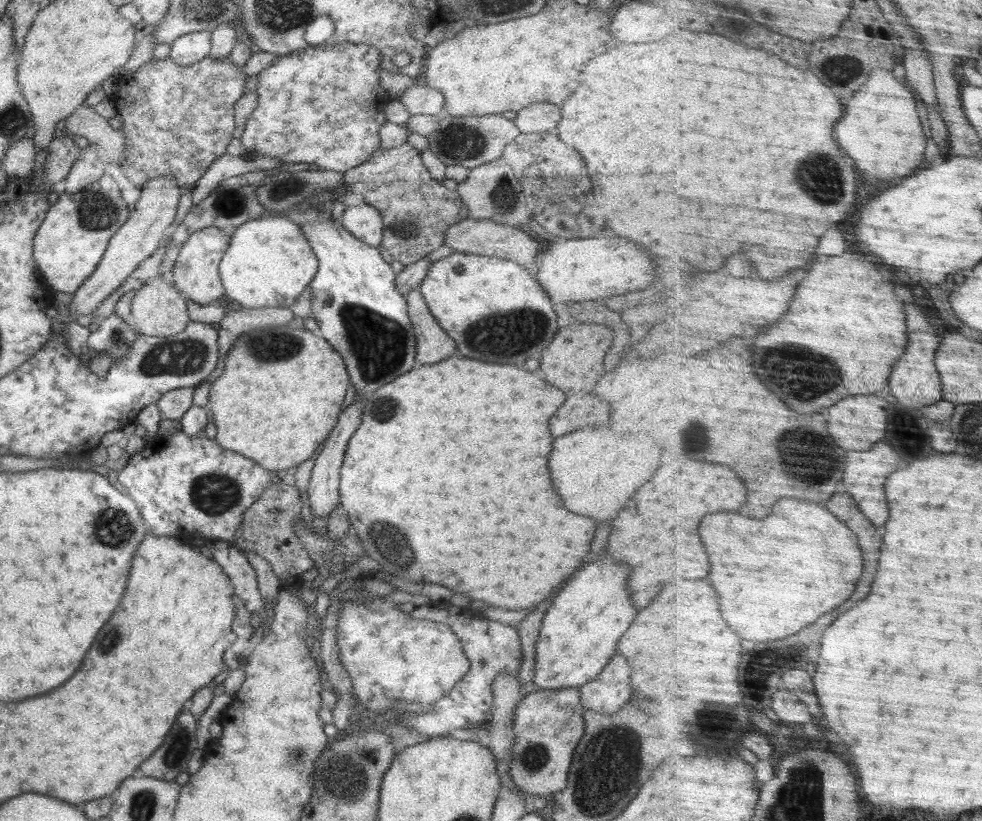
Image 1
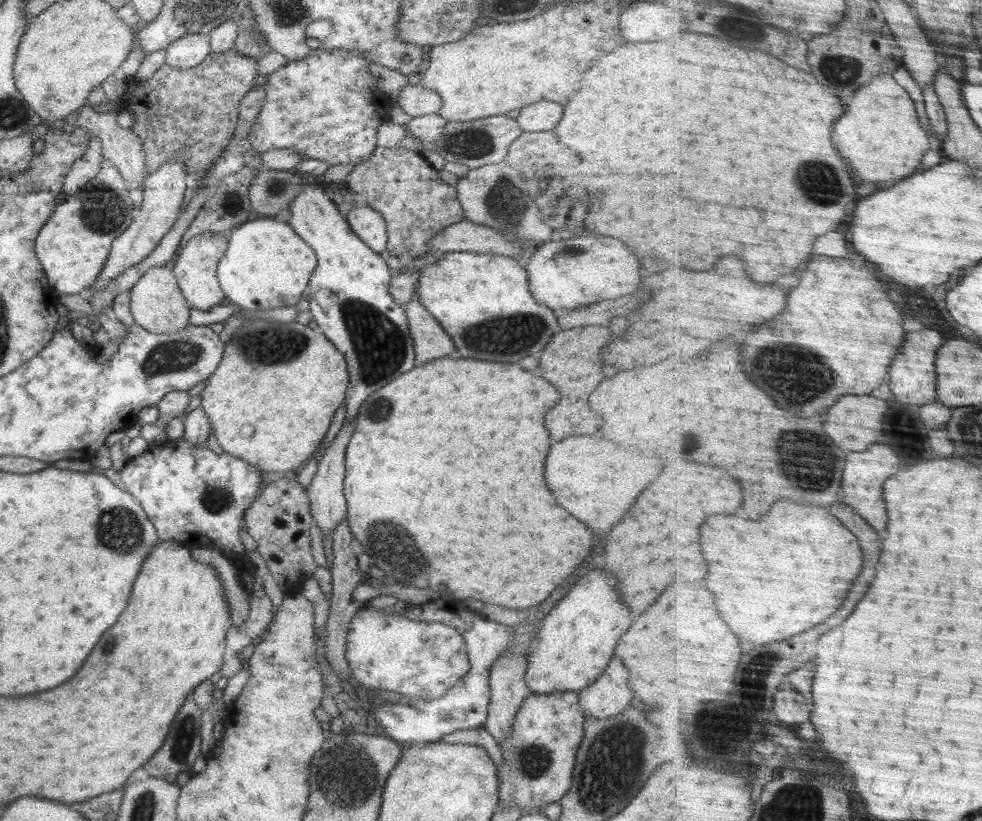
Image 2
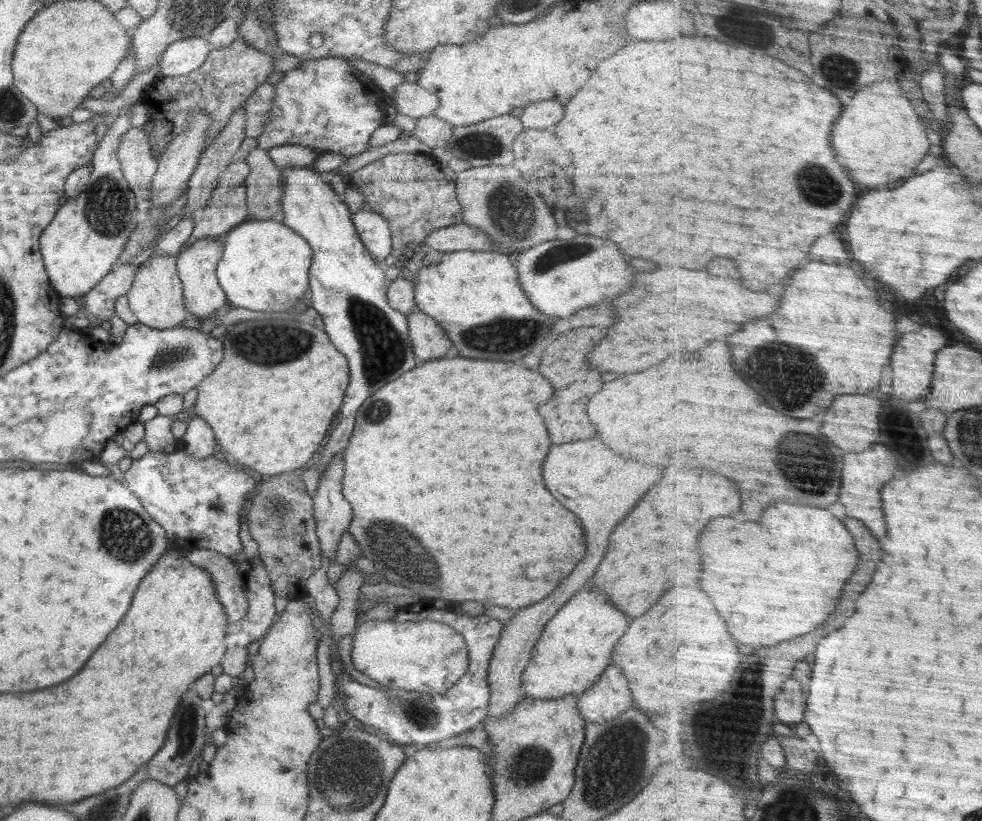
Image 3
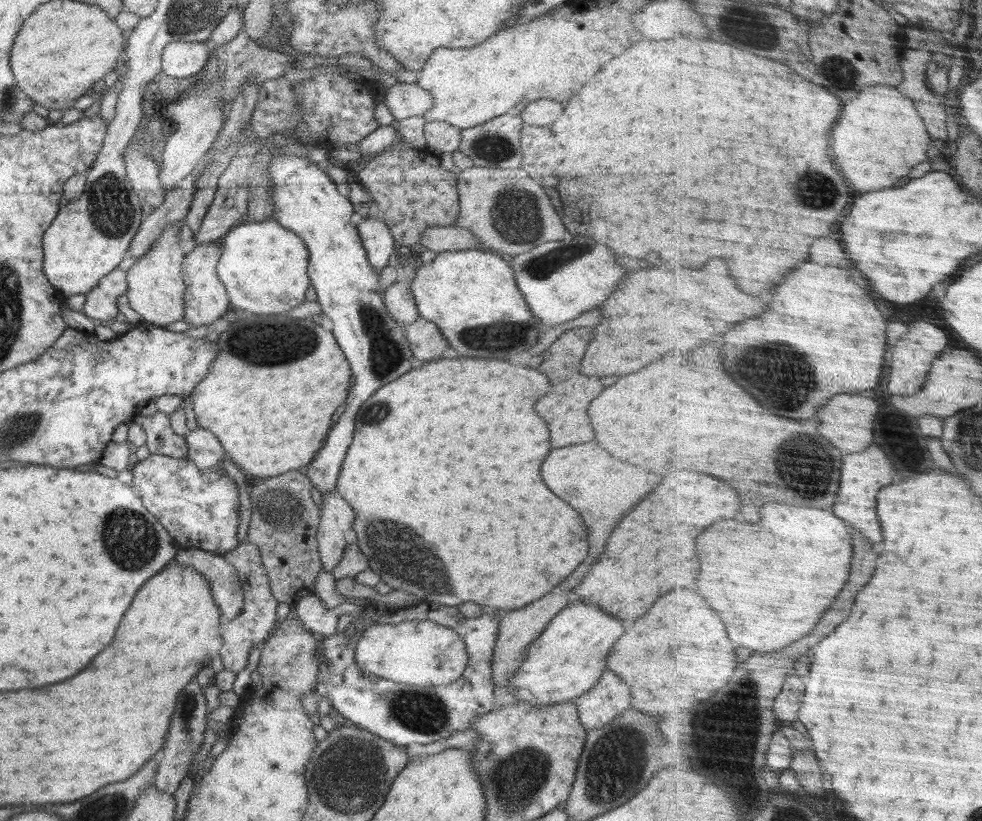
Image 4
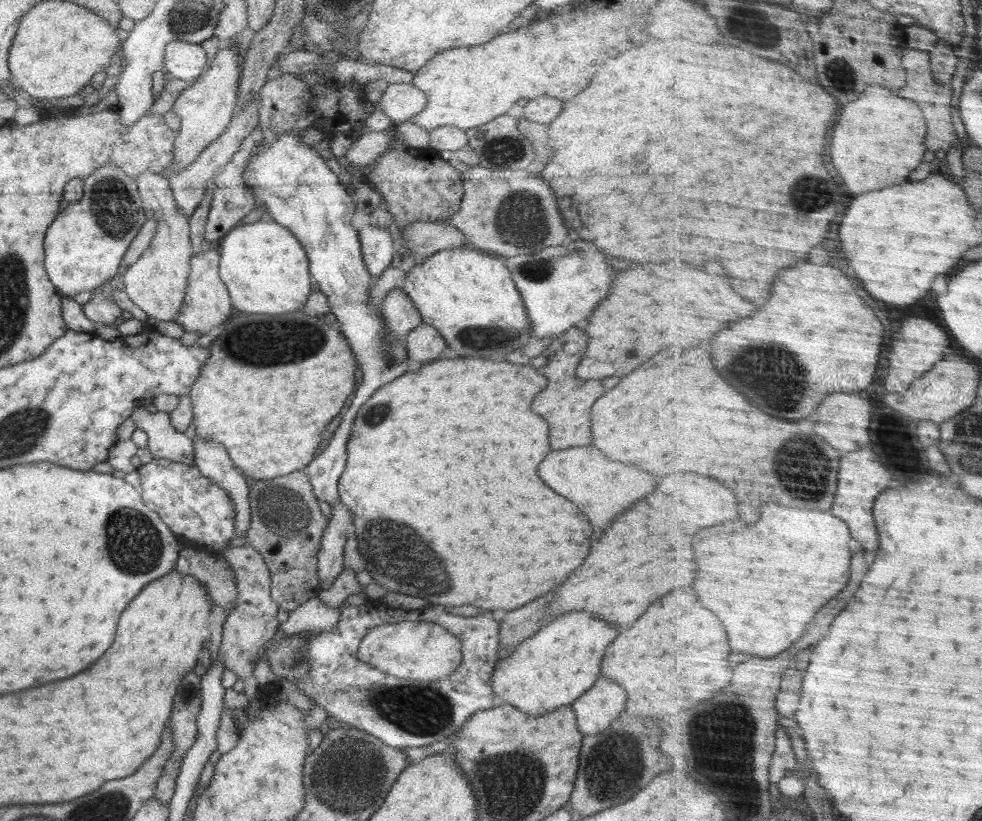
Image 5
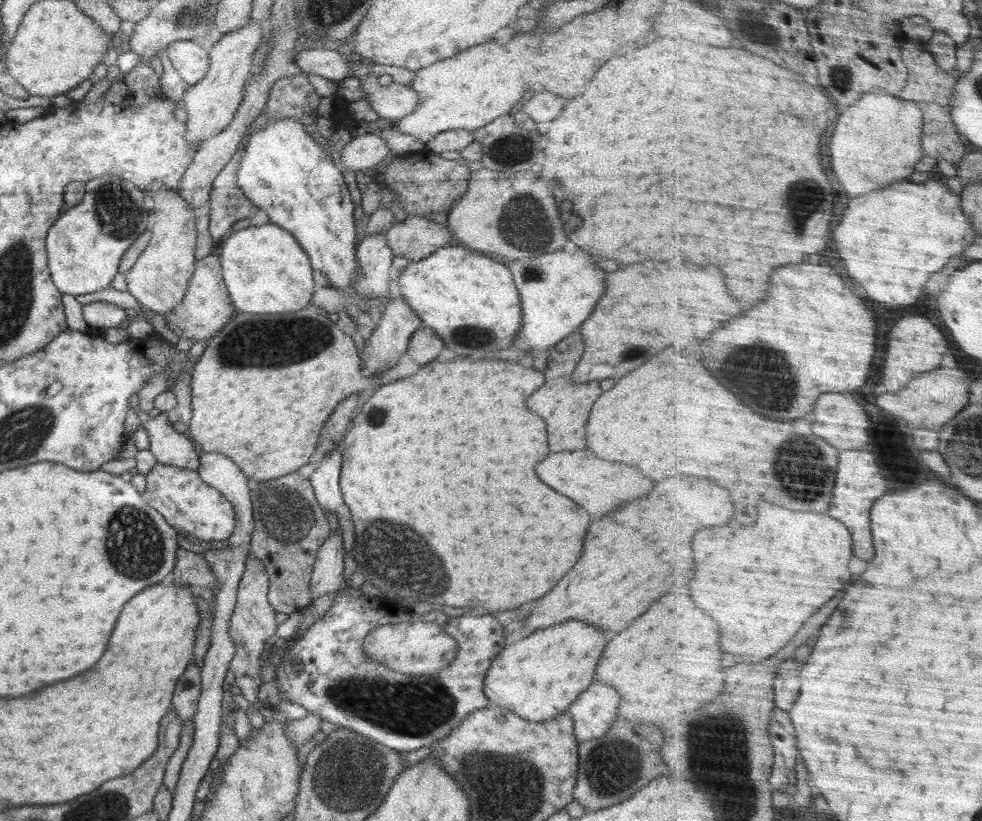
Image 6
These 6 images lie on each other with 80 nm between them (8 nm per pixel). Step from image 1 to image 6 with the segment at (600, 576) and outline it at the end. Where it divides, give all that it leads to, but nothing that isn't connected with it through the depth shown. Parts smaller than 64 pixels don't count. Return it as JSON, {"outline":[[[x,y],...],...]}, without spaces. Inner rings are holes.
{"outline":[[[568,620],[568,622],[554,624],[550,628],[536,630],[534,634],[529,634],[526,638],[503,647],[486,673],[484,687],[482,687],[484,694],[490,704],[506,708],[526,722],[546,722],[566,712],[578,698],[578,694],[592,684],[596,674],[596,664],[604,650],[604,644],[606,644],[604,634],[580,620]]]}

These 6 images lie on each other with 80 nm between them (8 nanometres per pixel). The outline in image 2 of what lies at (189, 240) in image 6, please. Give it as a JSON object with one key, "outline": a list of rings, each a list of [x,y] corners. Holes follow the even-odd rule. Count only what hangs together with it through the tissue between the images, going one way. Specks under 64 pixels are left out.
{"outline":[[[88,104],[81,106],[77,111],[78,117],[73,125],[87,128],[90,136],[98,138],[102,146],[103,156],[116,165],[127,184],[132,183],[132,188],[143,191],[144,180],[148,178],[150,173],[148,173],[148,168],[146,168],[146,164],[148,164],[147,155],[143,152],[143,144],[139,140],[139,136],[131,128],[122,128],[118,125],[116,112],[97,112],[92,107],[89,107]],[[165,264],[139,273],[138,282],[129,290],[129,294],[135,324],[148,332],[172,334],[186,328],[191,323],[189,321],[190,305],[179,289],[173,269]]]}

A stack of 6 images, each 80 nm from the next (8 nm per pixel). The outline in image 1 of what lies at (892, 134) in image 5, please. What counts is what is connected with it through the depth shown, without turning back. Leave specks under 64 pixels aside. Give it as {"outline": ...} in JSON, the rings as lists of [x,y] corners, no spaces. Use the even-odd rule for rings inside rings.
{"outline":[[[876,69],[870,80],[852,97],[852,104],[848,108],[848,114],[836,130],[836,138],[842,144],[842,148],[858,162],[858,166],[878,178],[890,180],[896,178],[902,182],[902,176],[914,174],[914,170],[926,160],[926,146],[928,146],[928,136],[924,132],[922,118],[918,114],[916,98],[912,91],[904,83],[894,76],[894,72],[886,69]]]}

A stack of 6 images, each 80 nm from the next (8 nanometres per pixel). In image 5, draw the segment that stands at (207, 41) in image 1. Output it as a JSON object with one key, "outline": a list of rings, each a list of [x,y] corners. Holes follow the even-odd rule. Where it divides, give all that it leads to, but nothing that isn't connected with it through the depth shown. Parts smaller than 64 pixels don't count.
{"outline":[[[172,41],[165,46],[164,71],[174,78],[194,81],[206,70],[206,60],[206,51],[201,44]]]}

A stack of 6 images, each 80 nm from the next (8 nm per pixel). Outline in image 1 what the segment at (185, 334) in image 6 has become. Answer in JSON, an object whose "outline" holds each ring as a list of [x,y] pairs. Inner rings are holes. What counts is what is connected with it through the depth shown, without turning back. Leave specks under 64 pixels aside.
{"outline":[[[204,228],[193,232],[182,245],[173,268],[175,287],[194,304],[216,303],[224,296],[225,288],[220,278],[219,264],[229,247],[230,237],[220,228]]]}

